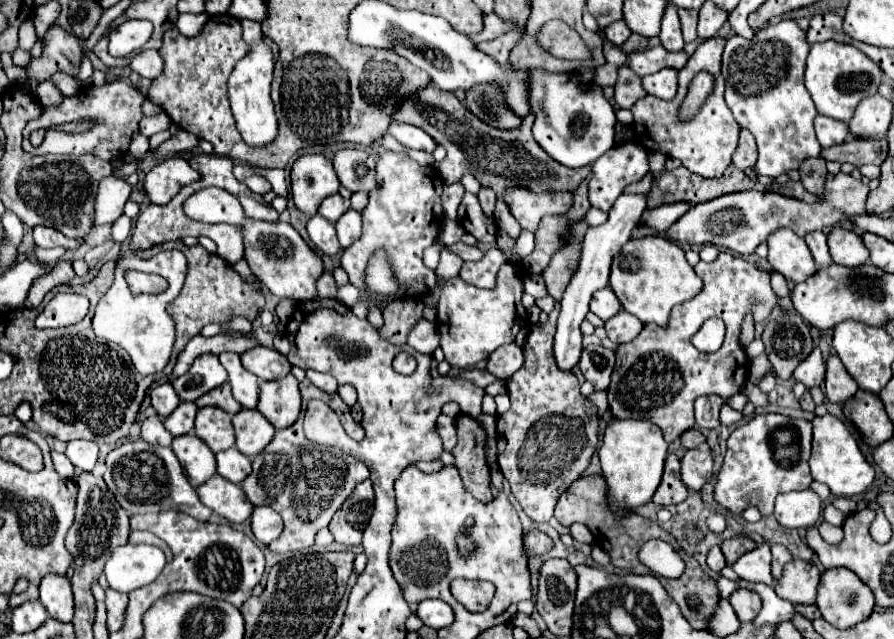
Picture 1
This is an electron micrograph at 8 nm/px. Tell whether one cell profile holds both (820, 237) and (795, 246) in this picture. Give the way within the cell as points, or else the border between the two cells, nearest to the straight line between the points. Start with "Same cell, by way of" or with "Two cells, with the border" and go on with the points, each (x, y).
Two cells, with the border (805, 238), (806, 244), (808, 245), (808, 248), (810, 248), (810, 252), (812, 253), (813, 259), (816, 261), (818, 268)

